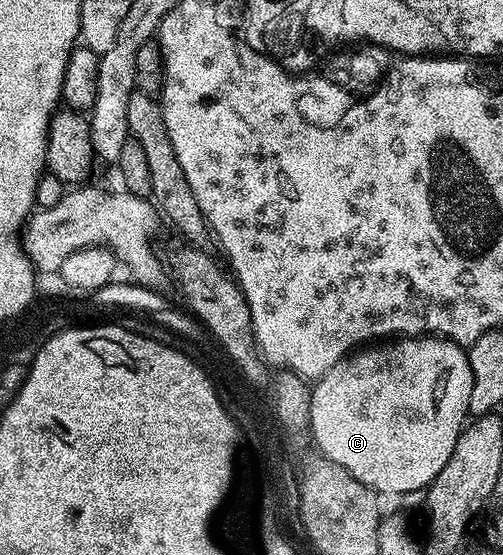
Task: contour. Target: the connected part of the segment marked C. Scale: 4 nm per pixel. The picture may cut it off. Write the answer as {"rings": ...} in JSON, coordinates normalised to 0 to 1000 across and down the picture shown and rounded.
{"rings":[[[845,602],[732,623],[674,649],[648,676],[626,686],[612,755],[616,786],[636,805],[630,807],[634,820],[680,840],[680,847],[742,886],[833,888],[849,881],[871,847],[895,832],[895,818],[903,818],[903,804],[934,750],[936,701],[930,636],[901,613]]]}

